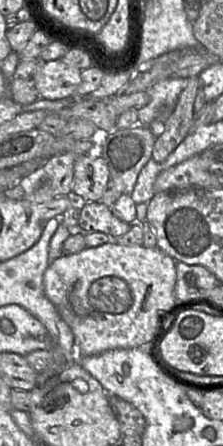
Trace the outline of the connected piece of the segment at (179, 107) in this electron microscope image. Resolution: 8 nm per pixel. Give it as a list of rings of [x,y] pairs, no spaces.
[[[198,76],[186,79],[186,86],[180,93],[174,110],[165,120],[164,126],[156,132],[152,159],[163,162],[190,133],[194,119],[194,99],[199,88]]]

